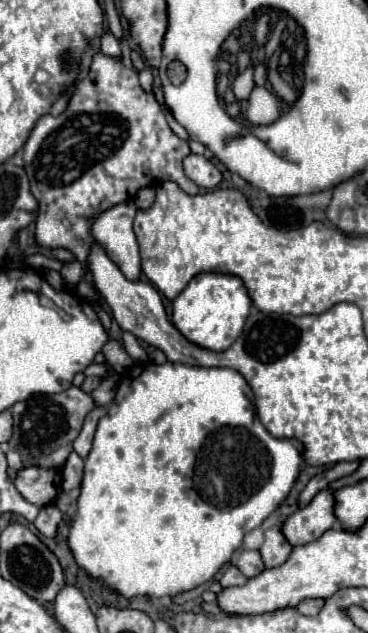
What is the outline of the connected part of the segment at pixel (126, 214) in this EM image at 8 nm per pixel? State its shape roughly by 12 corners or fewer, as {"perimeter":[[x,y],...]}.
{"perimeter":[[119,203],[91,227],[129,281],[141,275],[133,233],[137,205]]}

